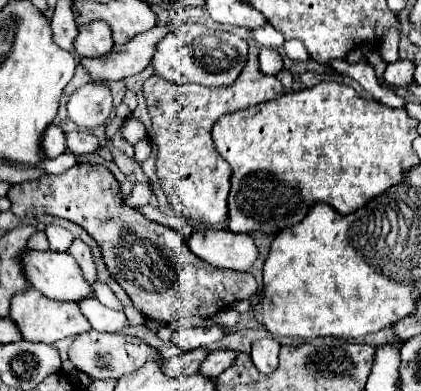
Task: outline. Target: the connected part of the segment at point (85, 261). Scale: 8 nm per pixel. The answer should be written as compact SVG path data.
M75 239L73 245L69 247L69 253L77 259L77 263L79 263L83 275L87 277L87 281L93 283L97 271L95 271L95 261L93 261L93 255L91 255L91 247L87 243L83 243L81 239Z

